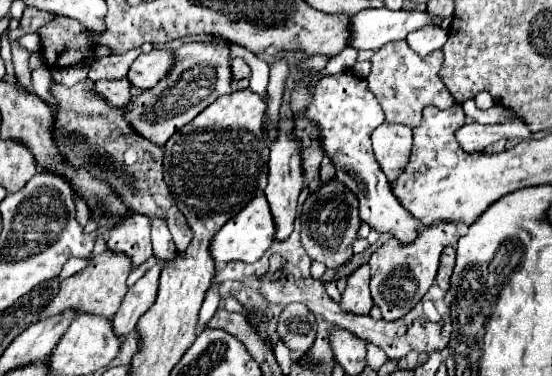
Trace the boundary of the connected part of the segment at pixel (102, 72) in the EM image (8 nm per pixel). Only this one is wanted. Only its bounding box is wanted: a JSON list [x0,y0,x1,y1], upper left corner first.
[88,48,140,80]

